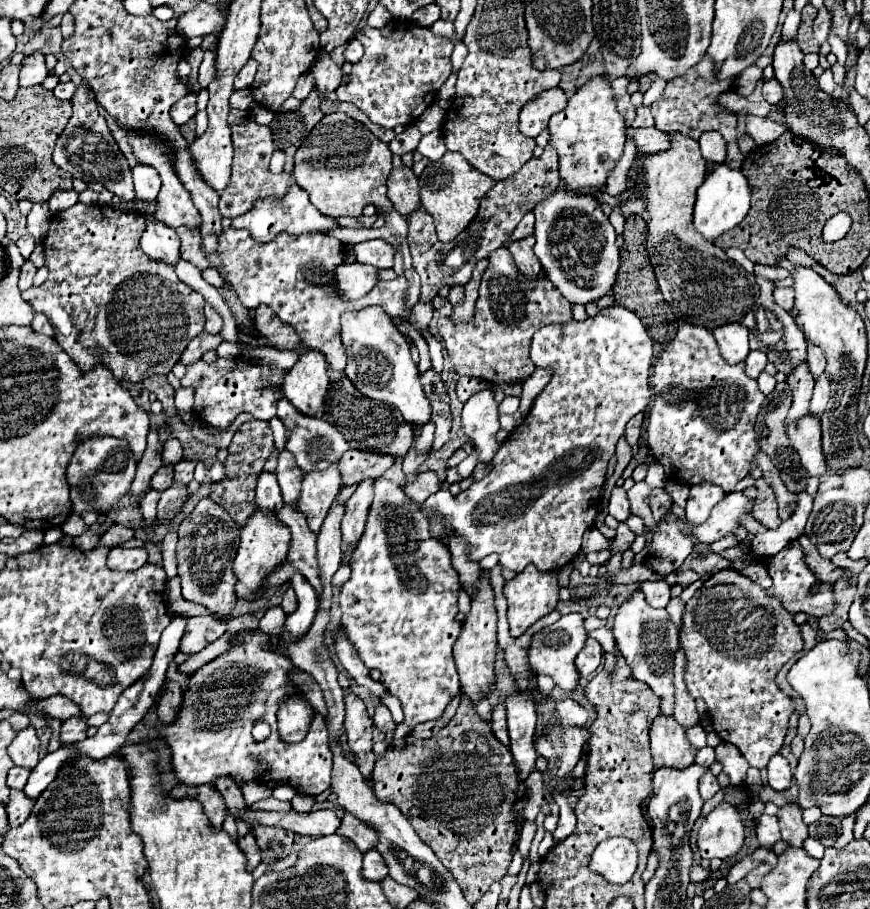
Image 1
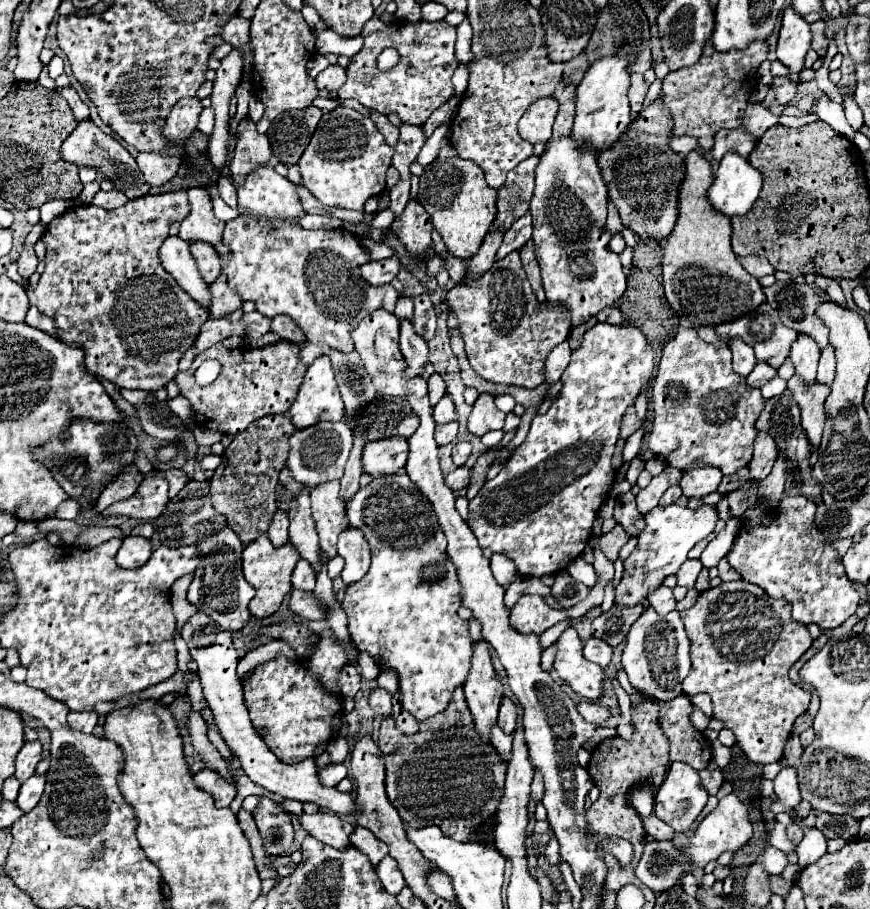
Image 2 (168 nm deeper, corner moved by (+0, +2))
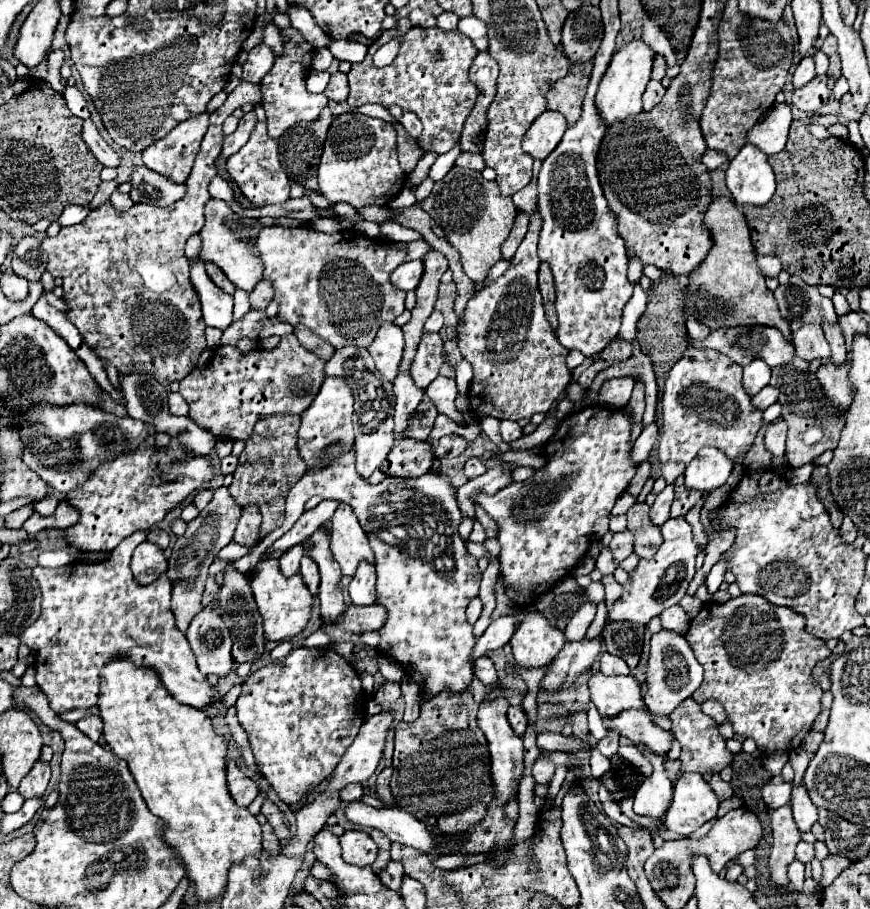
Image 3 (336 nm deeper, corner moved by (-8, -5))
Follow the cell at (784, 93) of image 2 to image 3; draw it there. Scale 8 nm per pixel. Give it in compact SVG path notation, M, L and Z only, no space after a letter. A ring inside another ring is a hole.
M817 75L811 83L807 83L801 89L795 89L793 93L793 105L809 113L817 113L827 101L829 101L827 75Z

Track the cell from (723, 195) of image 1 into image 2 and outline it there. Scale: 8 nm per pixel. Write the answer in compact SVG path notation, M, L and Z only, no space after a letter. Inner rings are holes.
M727 152L719 162L717 176L707 190L713 210L723 216L743 216L751 210L761 190L761 174L739 154Z

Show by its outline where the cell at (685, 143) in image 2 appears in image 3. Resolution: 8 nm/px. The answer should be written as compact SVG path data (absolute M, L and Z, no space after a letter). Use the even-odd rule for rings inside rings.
M709 149L709 151L703 155L703 163L705 163L705 167L711 169L711 171L717 169L717 167L721 167L725 161L729 161L729 159L727 159L727 155L721 153L721 151L711 151L711 149Z

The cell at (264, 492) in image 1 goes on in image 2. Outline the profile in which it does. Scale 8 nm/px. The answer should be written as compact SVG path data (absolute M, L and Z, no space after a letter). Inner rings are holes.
M277 508L277 512L273 514L273 520L271 520L271 526L269 526L269 530L267 530L269 540L273 540L275 546L283 546L283 544L289 540L287 528L289 528L287 512L283 512L281 508Z

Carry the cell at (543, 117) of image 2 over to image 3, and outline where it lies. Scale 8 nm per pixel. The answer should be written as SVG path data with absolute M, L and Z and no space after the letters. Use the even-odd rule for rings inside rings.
M545 111L539 115L523 137L523 151L533 159L545 159L561 141L567 129L565 117L561 113Z

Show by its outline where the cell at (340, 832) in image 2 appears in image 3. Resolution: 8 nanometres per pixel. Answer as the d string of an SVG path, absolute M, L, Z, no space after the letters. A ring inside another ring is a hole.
M351 829L345 831L345 835L341 835L339 839L343 847L343 859L347 863L365 867L365 865L373 865L373 861L377 859L377 845L367 833Z

